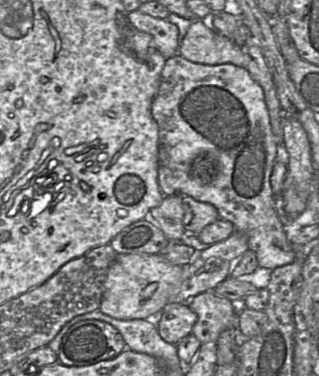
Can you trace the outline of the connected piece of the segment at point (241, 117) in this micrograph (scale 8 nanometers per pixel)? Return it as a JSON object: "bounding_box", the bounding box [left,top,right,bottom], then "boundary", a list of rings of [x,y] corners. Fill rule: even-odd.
{"bounding_box":[151,54,295,271],"boundary":[[[180,54],[173,55],[166,60],[161,72],[161,83],[152,102],[151,114],[158,124],[158,186],[163,195],[190,196],[197,201],[213,205],[217,209],[219,219],[231,222],[235,231],[242,232],[247,236],[248,249],[255,252],[260,268],[272,271],[275,268],[292,263],[295,259],[294,245],[287,240],[283,231],[283,224],[276,211],[276,202],[270,184],[270,177],[277,156],[278,142],[272,133],[263,90],[247,69],[229,63],[216,65],[194,63]]]}

